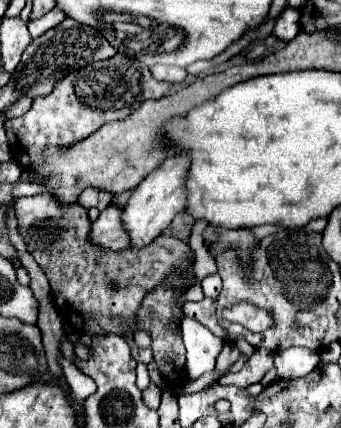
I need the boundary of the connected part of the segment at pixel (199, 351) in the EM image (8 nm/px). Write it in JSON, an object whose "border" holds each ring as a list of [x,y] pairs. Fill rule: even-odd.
{"border":[[[184,318],[180,322],[182,326],[182,338],[186,346],[186,380],[200,378],[206,370],[214,370],[216,358],[224,346],[224,340],[214,336],[208,328],[198,324],[196,320]]]}

